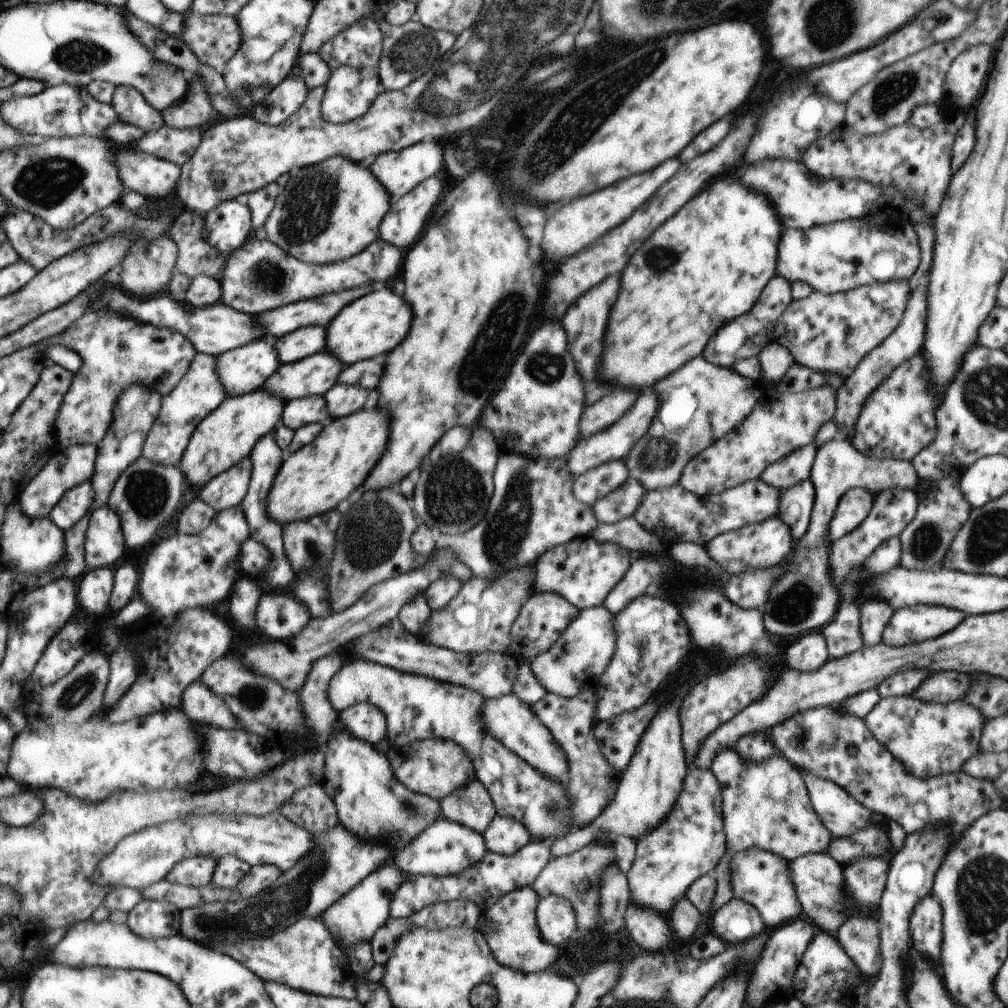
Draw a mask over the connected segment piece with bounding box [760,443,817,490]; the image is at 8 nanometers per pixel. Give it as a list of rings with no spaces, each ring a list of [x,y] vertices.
[[[814,443],[797,448],[769,464],[761,474],[760,480],[778,490],[790,488],[809,478],[816,453],[817,446]]]

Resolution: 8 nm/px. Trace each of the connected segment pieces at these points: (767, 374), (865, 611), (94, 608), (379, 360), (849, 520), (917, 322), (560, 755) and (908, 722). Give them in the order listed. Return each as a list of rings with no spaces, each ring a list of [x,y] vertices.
[[[776,341],[766,345],[757,357],[762,369],[760,380],[768,388],[778,383],[788,368],[795,363],[792,353]]]
[[[878,597],[862,600],[859,609],[863,643],[866,647],[874,646],[882,641],[884,628],[895,610],[885,600]]]
[[[108,568],[89,569],[79,579],[79,601],[88,612],[106,616],[108,600],[111,600],[114,572]]]
[[[377,356],[371,359],[355,362],[344,366],[337,378],[337,383],[356,385],[366,390],[372,390],[382,376],[384,370],[384,356]]]
[[[862,487],[848,489],[838,501],[835,513],[829,524],[829,539],[846,536],[864,522],[872,508],[874,494]]]
[[[929,272],[921,280],[920,286],[909,294],[906,312],[902,317],[902,322],[894,331],[892,336],[888,336],[883,343],[880,343],[864,360],[860,361],[860,366],[854,369],[854,374],[849,376],[841,384],[837,390],[837,409],[833,416],[834,422],[837,424],[841,438],[846,439],[850,444],[855,437],[856,423],[860,413],[862,412],[866,398],[873,394],[874,390],[886,380],[890,378],[896,366],[900,366],[904,360],[910,360],[912,356],[922,352],[922,344],[924,344],[924,324],[926,324],[926,296],[928,296],[928,278]]]
[[[510,693],[495,699],[485,699],[479,716],[484,720],[484,728],[488,730],[488,734],[496,736],[506,749],[531,764],[546,778],[565,783],[568,768],[565,754],[555,742],[553,734],[542,724],[529,705]]]
[[[910,695],[881,698],[863,719],[874,738],[905,766],[907,772],[922,779],[960,771],[963,764],[980,751],[979,740],[985,724],[980,711],[962,699],[947,703],[928,703]]]

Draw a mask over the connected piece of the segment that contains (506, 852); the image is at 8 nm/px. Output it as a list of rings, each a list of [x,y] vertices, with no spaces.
[[[498,815],[492,819],[482,836],[488,851],[504,856],[512,856],[532,840],[528,829],[520,821]]]

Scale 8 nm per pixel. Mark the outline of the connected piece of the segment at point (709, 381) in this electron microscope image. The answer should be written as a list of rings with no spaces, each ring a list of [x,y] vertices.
[[[694,358],[672,376],[656,384],[660,394],[660,406],[684,408],[686,424],[672,430],[662,420],[660,414],[654,418],[646,436],[642,436],[634,448],[626,455],[629,476],[638,480],[646,491],[655,491],[679,484],[684,467],[710,444],[728,434],[754,410],[764,393],[757,381],[740,376],[733,368],[718,368],[704,358]]]

